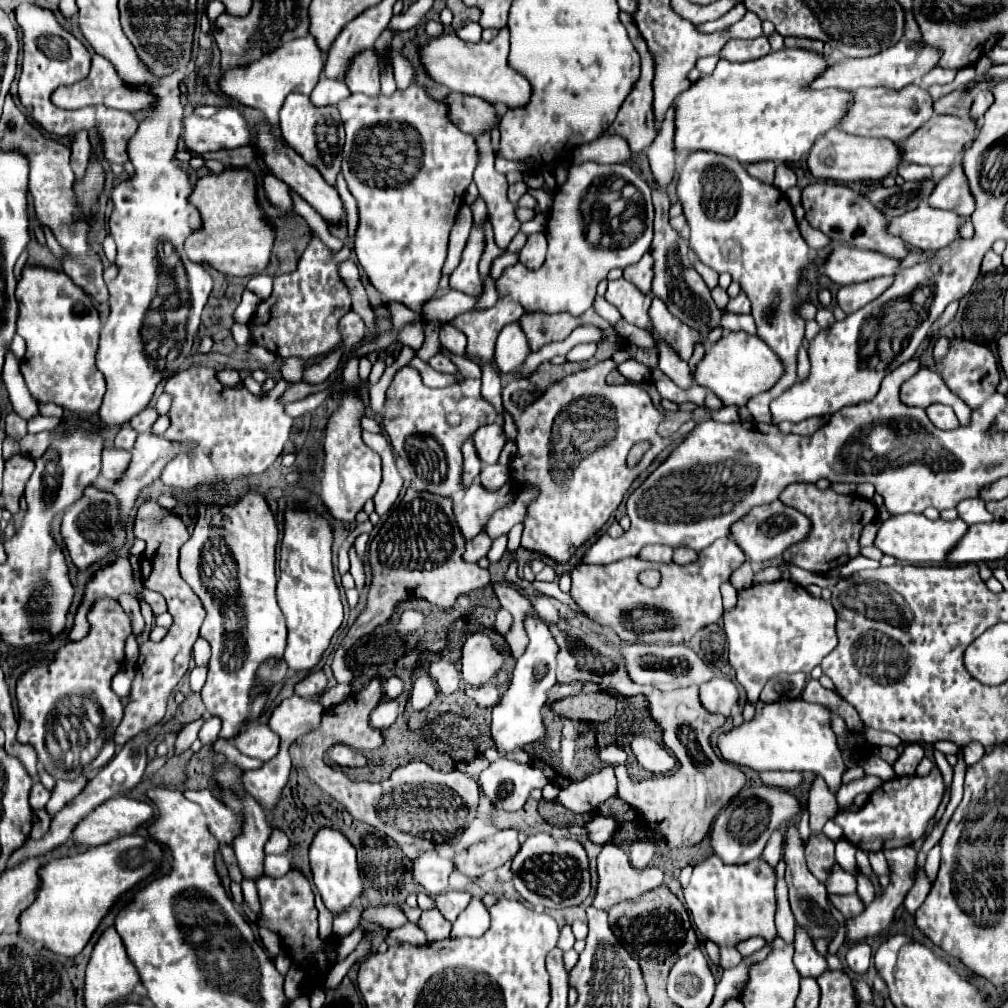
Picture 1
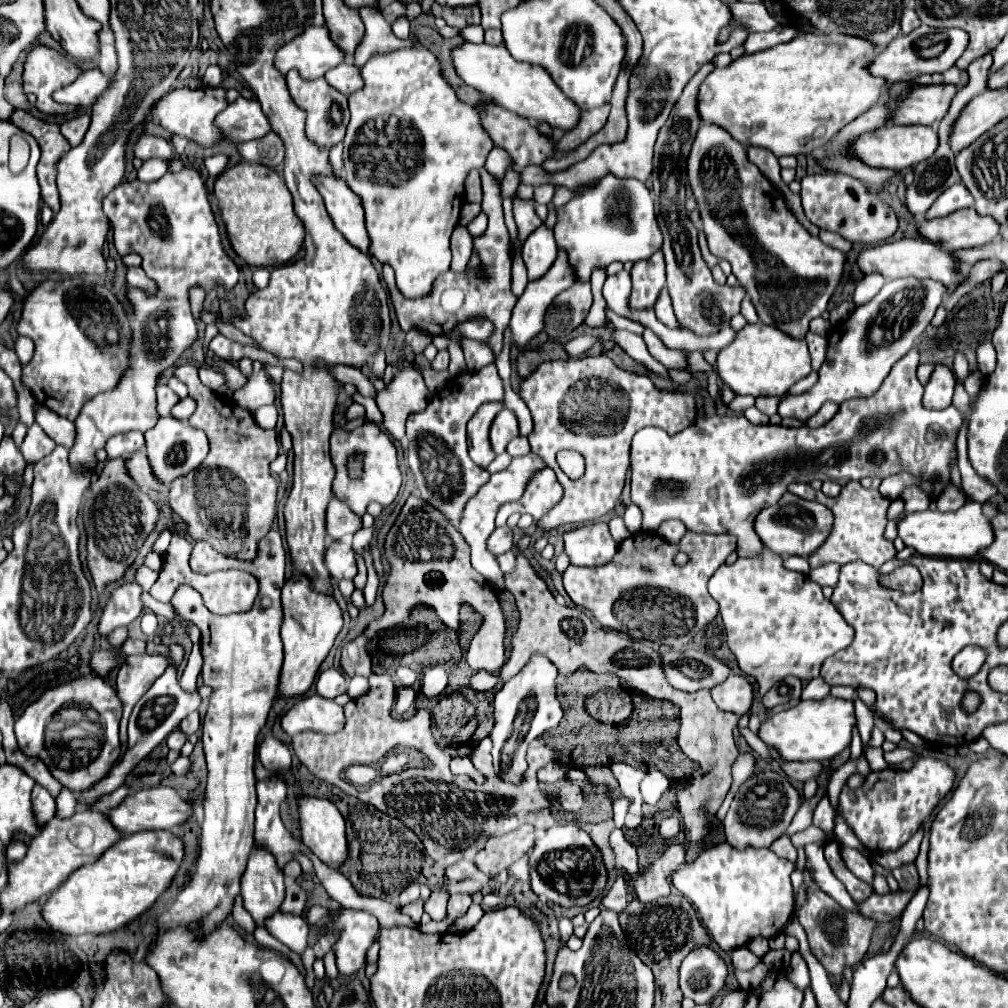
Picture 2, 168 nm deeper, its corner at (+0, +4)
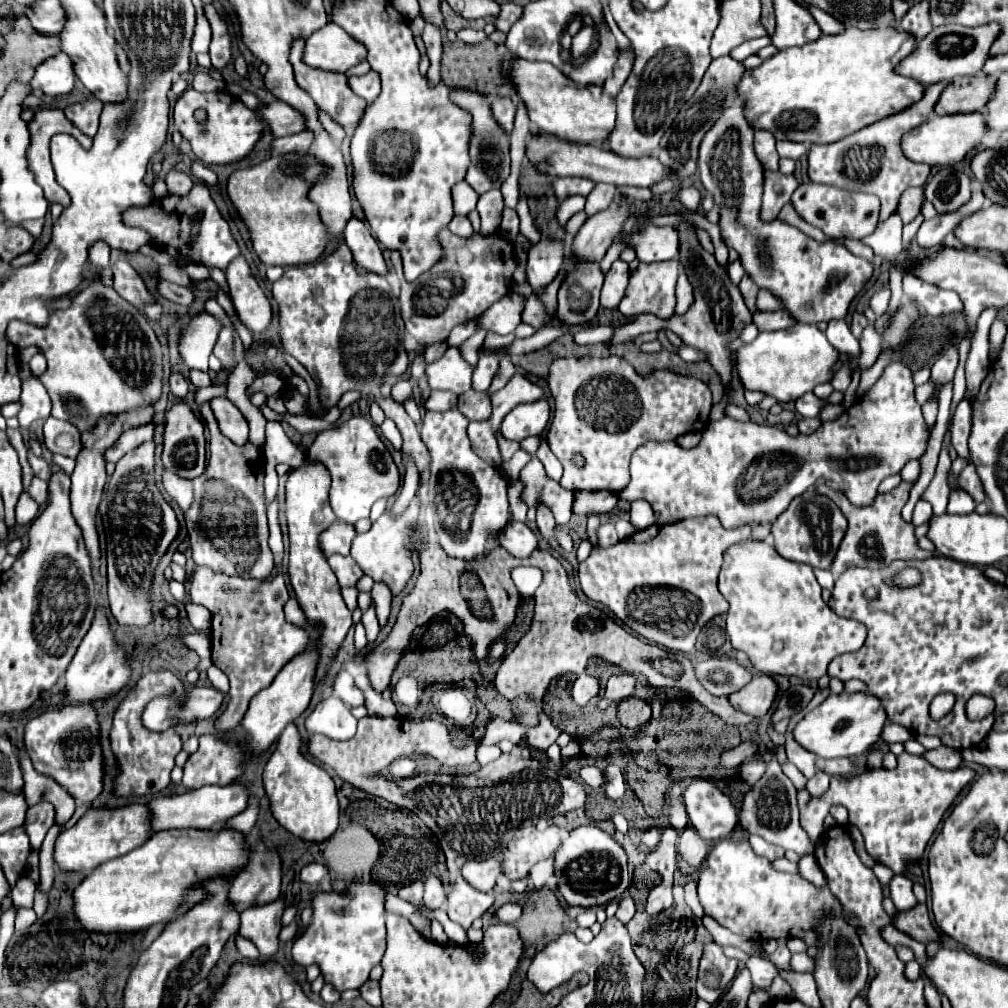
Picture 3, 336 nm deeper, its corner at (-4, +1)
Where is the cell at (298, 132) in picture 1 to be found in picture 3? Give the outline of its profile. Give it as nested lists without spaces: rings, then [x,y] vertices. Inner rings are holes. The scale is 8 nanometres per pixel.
[[[295,40],[293,48],[291,48],[291,56],[289,62],[295,70],[295,80],[299,84],[299,88],[303,88],[319,106],[319,110],[327,112],[337,124],[341,124],[345,130],[357,126],[357,122],[361,120],[361,114],[367,106],[367,102],[363,102],[359,96],[355,96],[349,88],[347,88],[347,76],[345,74],[337,74],[337,72],[323,72],[323,70],[315,70],[315,68],[307,68],[307,64],[301,62],[303,56],[303,40]]]

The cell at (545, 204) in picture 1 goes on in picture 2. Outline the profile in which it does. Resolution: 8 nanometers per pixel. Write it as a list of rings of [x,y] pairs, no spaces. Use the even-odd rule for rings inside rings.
[[[556,186],[555,187],[555,195],[553,197],[553,203],[555,207],[561,207],[569,202],[572,198],[580,194],[581,191],[570,191],[566,187]]]

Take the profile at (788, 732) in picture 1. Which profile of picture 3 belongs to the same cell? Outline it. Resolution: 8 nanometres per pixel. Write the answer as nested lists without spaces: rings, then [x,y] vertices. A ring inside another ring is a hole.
[[[831,694],[815,710],[803,716],[803,720],[793,728],[793,738],[799,746],[813,752],[819,758],[851,758],[869,752],[869,748],[879,740],[887,714],[879,698],[871,694]]]

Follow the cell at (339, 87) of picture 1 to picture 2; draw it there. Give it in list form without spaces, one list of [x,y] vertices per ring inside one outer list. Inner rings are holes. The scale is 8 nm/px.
[[[341,63],[337,65],[335,69],[331,69],[325,79],[329,81],[331,87],[335,87],[337,91],[341,91],[343,95],[351,95],[359,89],[363,89],[363,83],[361,83],[361,71],[349,63]]]

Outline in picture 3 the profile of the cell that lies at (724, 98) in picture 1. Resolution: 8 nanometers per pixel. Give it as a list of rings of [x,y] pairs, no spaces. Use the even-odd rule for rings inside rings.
[[[847,28],[835,36],[821,36],[819,40],[779,50],[775,56],[767,58],[761,66],[743,72],[737,82],[737,96],[743,102],[743,112],[753,130],[767,130],[775,136],[775,140],[791,140],[791,142],[809,142],[809,144],[831,144],[881,120],[883,116],[891,116],[891,112],[901,112],[907,104],[913,104],[923,96],[923,84],[899,76],[893,72],[893,66],[901,62],[915,48],[915,38],[903,30],[893,28],[873,28],[859,30]]]

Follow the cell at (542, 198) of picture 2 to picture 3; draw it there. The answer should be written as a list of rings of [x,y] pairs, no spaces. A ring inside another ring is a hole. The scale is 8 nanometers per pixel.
[[[555,177],[551,180],[551,188],[553,188],[557,202],[563,202],[565,198],[569,198],[573,194],[587,196],[593,190],[593,186],[595,186],[593,180],[585,180],[585,178],[579,177]]]

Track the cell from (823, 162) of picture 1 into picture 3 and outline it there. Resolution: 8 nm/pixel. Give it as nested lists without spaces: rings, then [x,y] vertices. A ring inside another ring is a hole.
[[[955,114],[955,116],[931,116],[931,120],[919,124],[911,132],[903,134],[901,150],[911,162],[923,162],[929,166],[941,166],[949,162],[963,160],[969,152],[977,150],[981,138],[987,134],[983,124],[983,114]]]

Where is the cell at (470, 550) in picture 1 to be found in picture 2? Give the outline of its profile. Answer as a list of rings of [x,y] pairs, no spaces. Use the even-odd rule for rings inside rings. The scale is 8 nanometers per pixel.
[[[505,525],[505,527],[497,527],[493,531],[493,535],[489,537],[487,541],[487,547],[491,553],[495,555],[501,555],[501,553],[507,553],[511,549],[515,549],[515,541],[513,541],[513,531]]]

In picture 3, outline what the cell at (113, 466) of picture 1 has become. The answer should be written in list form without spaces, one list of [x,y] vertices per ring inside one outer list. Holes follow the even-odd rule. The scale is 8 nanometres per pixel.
[[[163,472],[163,486],[167,490],[167,494],[179,504],[181,510],[187,510],[193,498],[191,492],[191,480],[185,480],[181,476],[175,476],[175,472]]]

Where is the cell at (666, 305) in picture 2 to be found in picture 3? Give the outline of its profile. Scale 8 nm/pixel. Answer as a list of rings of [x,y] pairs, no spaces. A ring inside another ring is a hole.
[[[679,274],[679,278],[677,278],[675,298],[677,298],[677,304],[675,304],[675,314],[687,312],[687,304],[691,304],[691,286],[687,284],[687,276],[683,276],[683,274]]]

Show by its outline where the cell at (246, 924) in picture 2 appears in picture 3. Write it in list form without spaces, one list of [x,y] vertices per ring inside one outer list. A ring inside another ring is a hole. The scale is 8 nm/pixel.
[[[237,934],[237,948],[239,948],[241,956],[247,958],[247,960],[259,960],[259,956],[261,956],[259,950],[257,950],[257,946],[249,938],[245,938],[241,934]]]

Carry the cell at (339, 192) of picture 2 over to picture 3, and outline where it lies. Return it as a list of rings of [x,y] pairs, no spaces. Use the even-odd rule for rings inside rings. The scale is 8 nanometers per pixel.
[[[351,216],[351,220],[347,222],[345,242],[351,248],[351,252],[355,256],[355,262],[361,268],[367,268],[375,274],[385,274],[387,272],[387,264],[385,264],[385,258],[379,250],[377,240],[371,236],[365,222],[359,220],[357,216]]]

